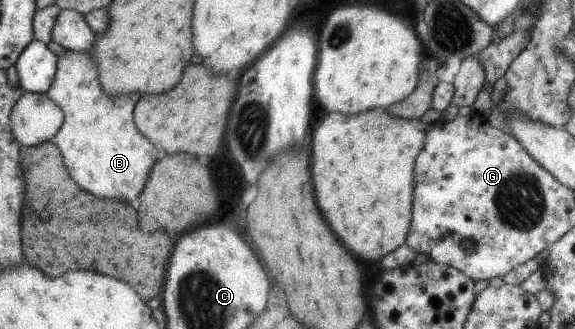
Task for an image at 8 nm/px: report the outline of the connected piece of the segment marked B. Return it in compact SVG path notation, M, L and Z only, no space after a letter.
M64 50L57 58L56 73L45 94L63 109L65 120L51 141L59 147L70 177L82 189L99 198L132 201L143 190L152 165L166 154L134 125L132 113L140 93L106 94L99 82L99 67L88 51Z

